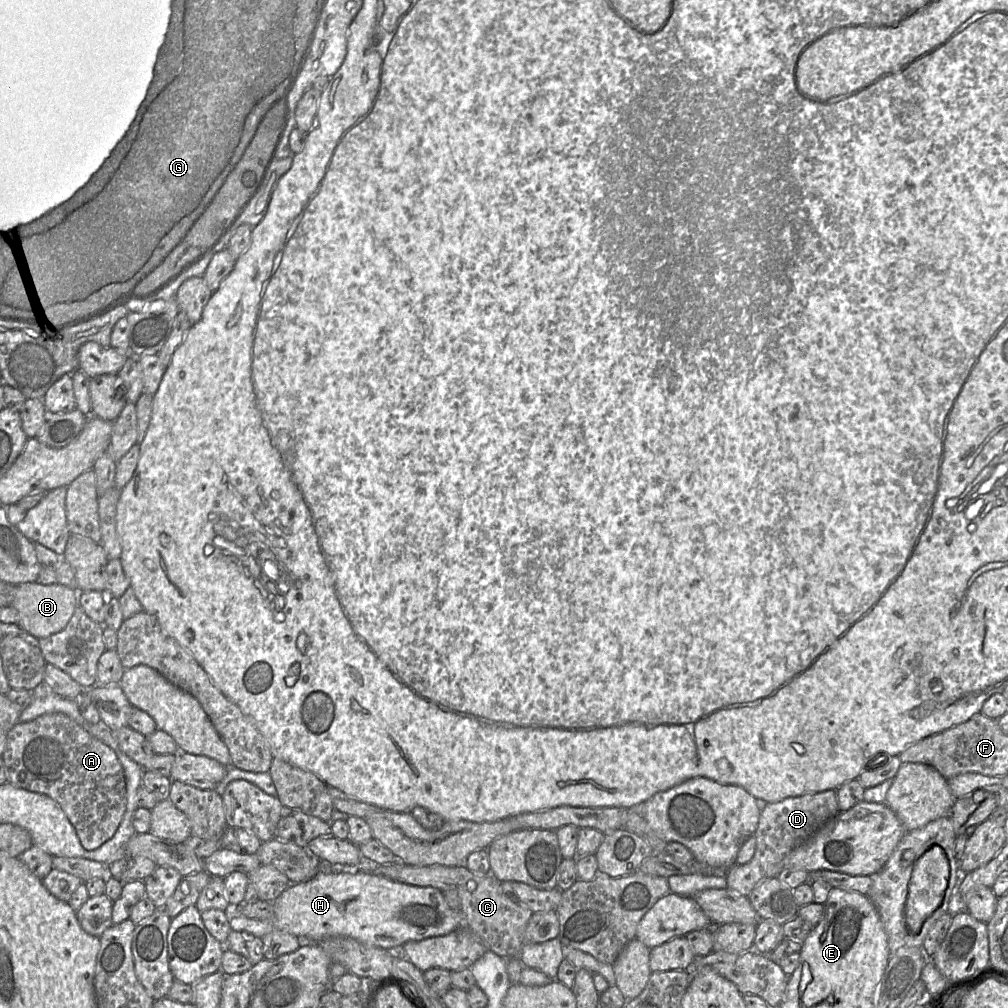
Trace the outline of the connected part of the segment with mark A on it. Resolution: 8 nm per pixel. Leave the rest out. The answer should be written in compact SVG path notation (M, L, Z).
M64 713L43 714L28 722L18 722L7 732L2 758L7 781L16 787L48 795L63 809L74 826L81 845L94 850L113 837L126 811L126 783L116 753Z

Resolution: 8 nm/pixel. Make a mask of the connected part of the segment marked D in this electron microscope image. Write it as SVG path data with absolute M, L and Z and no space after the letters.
M832 789L767 803L761 810L758 826L754 833L756 837L754 856L746 864L734 864L727 870L725 876L727 888L748 896L763 880L777 877L784 869L784 858L838 813L837 792Z

